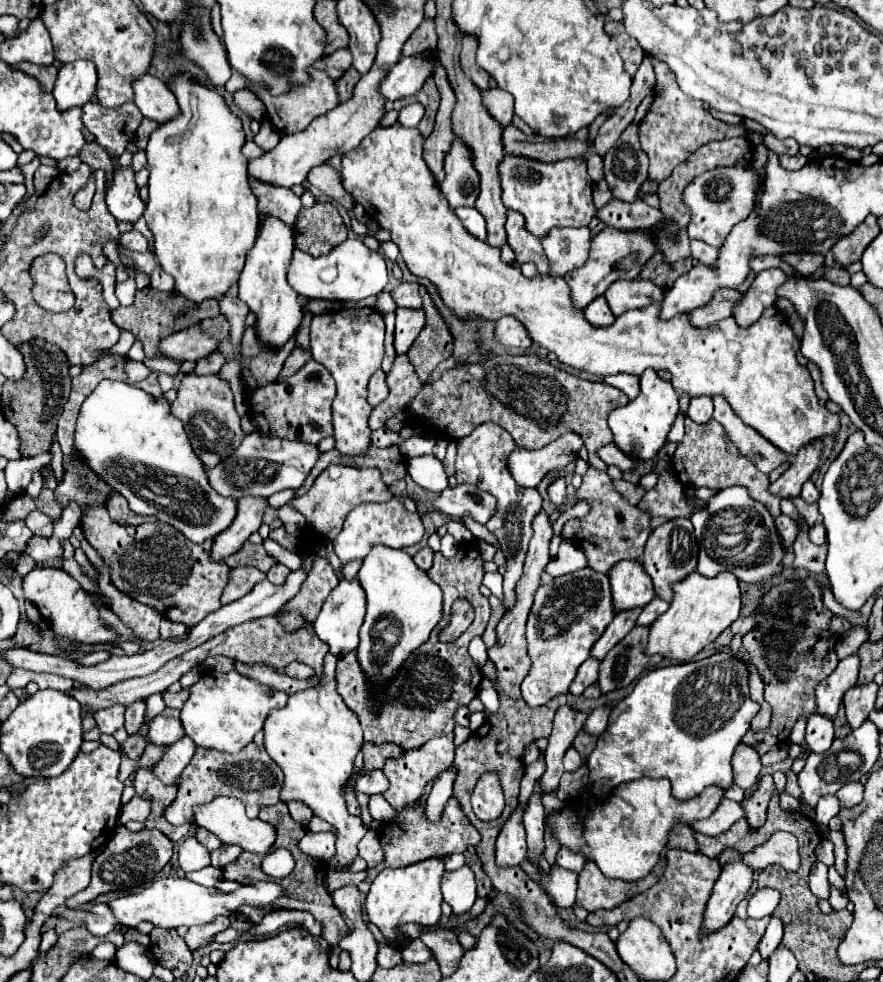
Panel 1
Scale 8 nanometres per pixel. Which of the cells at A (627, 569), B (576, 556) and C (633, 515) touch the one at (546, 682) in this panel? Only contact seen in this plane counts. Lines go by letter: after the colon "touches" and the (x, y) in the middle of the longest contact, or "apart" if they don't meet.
A: touches (610, 594)
B: touches (570, 572)
C: touches (596, 571)

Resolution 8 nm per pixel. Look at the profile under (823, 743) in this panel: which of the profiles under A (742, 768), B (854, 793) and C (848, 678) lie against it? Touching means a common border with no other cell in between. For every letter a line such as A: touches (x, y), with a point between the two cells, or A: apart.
A: apart
B: apart
C: touches (822, 715)

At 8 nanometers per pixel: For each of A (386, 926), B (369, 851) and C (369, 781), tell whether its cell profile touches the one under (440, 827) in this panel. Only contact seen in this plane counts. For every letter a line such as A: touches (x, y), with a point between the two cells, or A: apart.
A: touches (399, 867)
B: touches (381, 848)
C: touches (386, 779)

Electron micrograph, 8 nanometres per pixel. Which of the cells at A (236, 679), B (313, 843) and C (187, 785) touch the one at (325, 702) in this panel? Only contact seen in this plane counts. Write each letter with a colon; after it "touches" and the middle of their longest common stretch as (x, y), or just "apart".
A: touches (273, 709)
B: touches (334, 844)
C: touches (283, 777)

